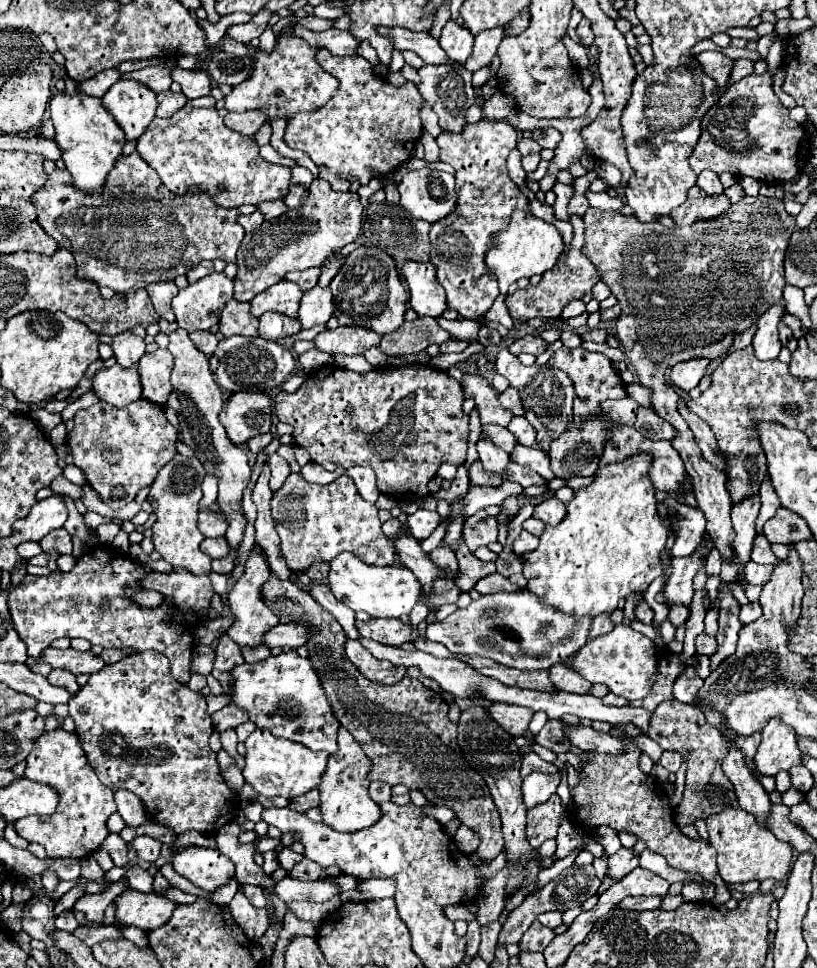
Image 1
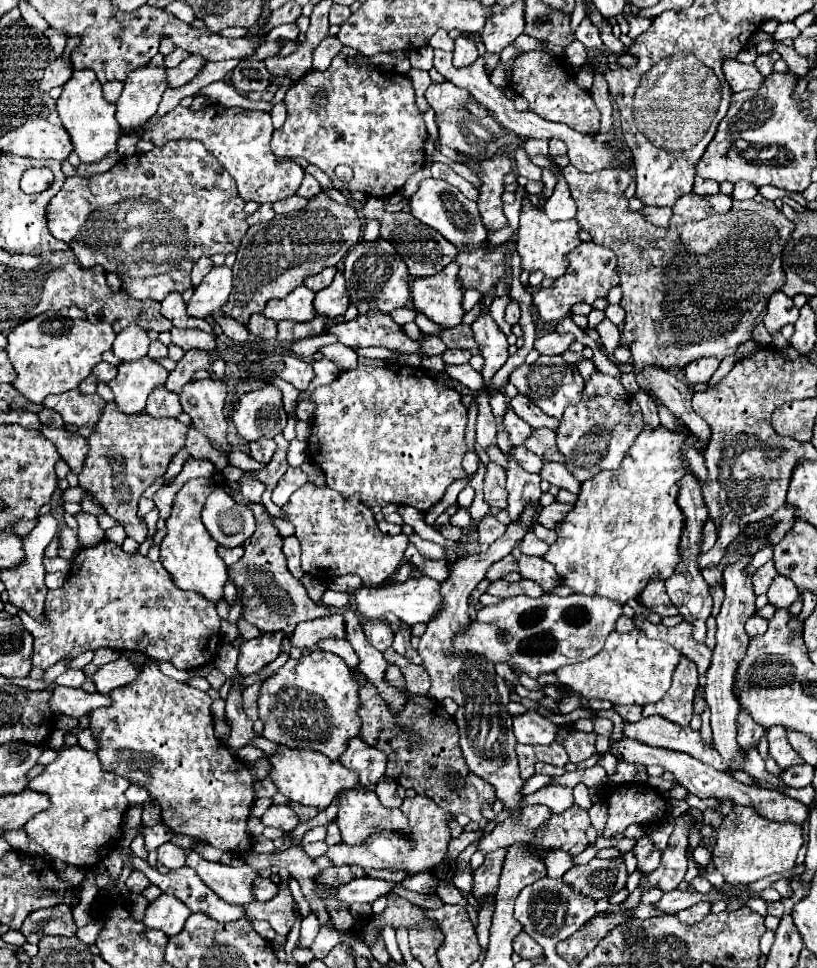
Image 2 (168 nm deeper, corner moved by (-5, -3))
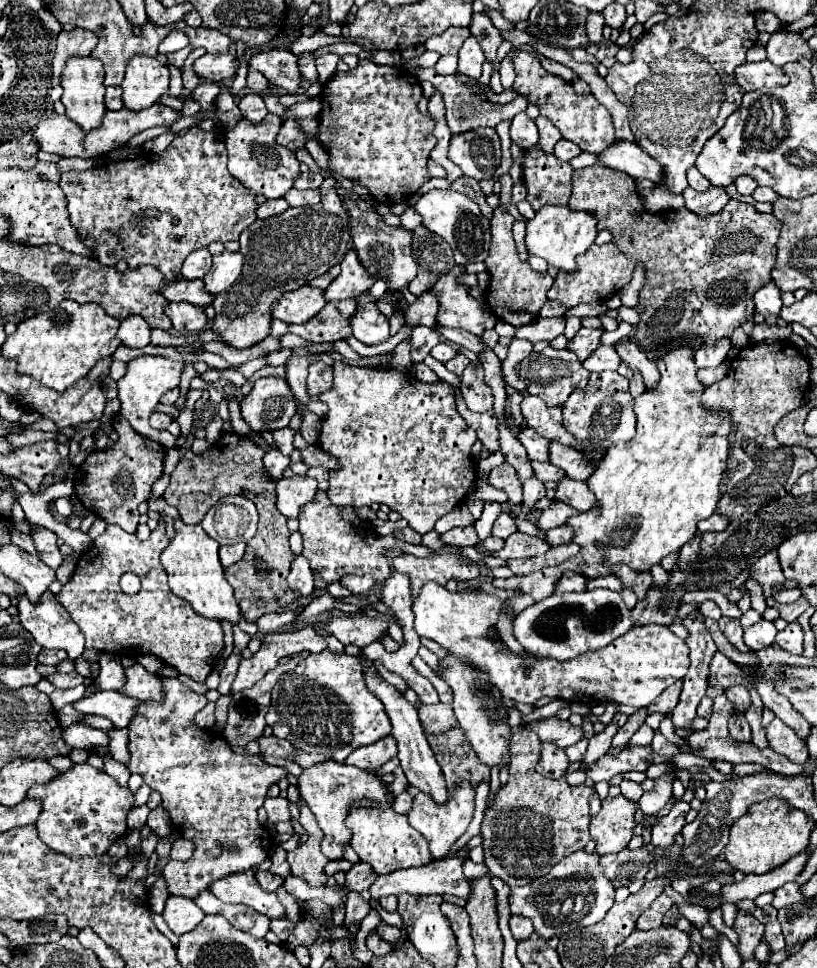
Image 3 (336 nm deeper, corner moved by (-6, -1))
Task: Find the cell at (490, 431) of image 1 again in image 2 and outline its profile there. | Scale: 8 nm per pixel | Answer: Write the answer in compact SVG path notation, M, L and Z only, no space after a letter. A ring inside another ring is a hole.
M514 446L510 452L514 452L514 460L528 472L538 472L538 468L542 468L542 460L532 454L530 450L526 450L524 446Z

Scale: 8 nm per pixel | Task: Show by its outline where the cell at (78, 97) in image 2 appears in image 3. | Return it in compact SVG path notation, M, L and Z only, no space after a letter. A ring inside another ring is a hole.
M71 56L65 64L65 70L61 74L61 88L63 88L63 98L61 102L67 108L67 118L71 118L73 122L77 122L85 132L99 128L101 124L101 116L107 112L105 110L105 84L103 84L103 64L97 58L91 56Z

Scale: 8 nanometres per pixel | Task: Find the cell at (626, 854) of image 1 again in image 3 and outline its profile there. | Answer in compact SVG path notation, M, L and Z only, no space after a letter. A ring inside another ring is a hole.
M677 800L673 804L671 812L653 826L653 838L651 838L651 842L653 842L655 850L665 852L675 842L675 834L679 834L681 828L687 824L685 816L687 816L689 810L691 810L689 804Z

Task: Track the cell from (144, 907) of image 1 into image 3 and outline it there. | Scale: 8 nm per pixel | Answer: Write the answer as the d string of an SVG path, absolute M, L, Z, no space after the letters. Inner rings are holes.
M169 896L163 912L165 922L175 934L185 934L195 930L195 926L205 918L203 910L189 898L179 898L179 896Z

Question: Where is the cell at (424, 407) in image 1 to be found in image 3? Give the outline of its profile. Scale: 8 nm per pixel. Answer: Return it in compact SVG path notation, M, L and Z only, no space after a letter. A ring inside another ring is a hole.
M335 362L333 364L333 370L335 370L335 390L329 390L329 392L323 392L323 396L319 396L321 402L325 402L329 406L329 414L327 418L323 420L323 428L321 428L321 434L319 434L319 444L325 452L333 454L339 462L341 462L341 470L335 470L331 472L331 478L329 478L329 500L335 504L335 506L371 506L371 504L381 504L385 502L391 510L399 512L407 522L409 526L419 532L421 536L429 530L433 530L433 524L447 512L451 512L457 504L461 504L465 498L467 498L467 492L473 488L473 482L477 480L477 470L473 470L473 458L471 458L471 446L475 444L477 440L477 434L475 430L471 430L467 426L467 422L459 416L457 408L455 408L455 398L453 398L453 388L449 384L423 384L419 382L417 378L413 378L413 374L409 372L397 372L397 370L377 370L377 368L351 368L347 364L341 364L341 362Z

